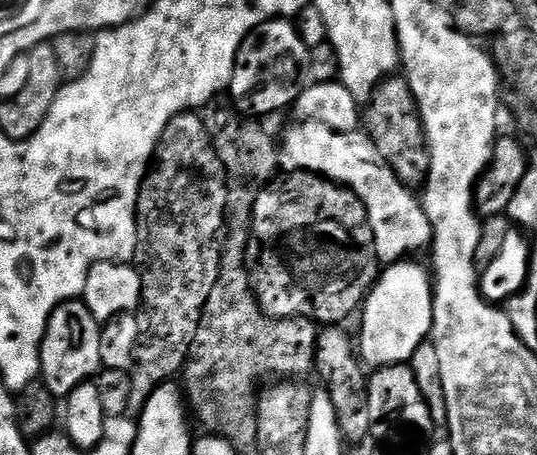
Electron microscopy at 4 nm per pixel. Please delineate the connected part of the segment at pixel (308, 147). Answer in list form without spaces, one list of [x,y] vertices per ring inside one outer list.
[[[299,120],[287,130],[283,142],[281,138],[281,154],[284,159],[292,162],[295,170],[306,170],[309,174],[320,174],[322,178],[328,178],[340,186],[346,186],[353,191],[365,204],[367,209],[367,220],[371,224],[373,240],[375,241],[375,251],[380,263],[390,264],[404,261],[408,256],[415,256],[418,250],[426,251],[431,244],[431,221],[425,211],[423,211],[422,201],[415,198],[410,189],[403,185],[403,181],[394,174],[387,163],[383,161],[381,152],[373,144],[373,140],[368,138],[366,133],[356,132],[346,134],[337,132],[320,122],[310,120]]]

